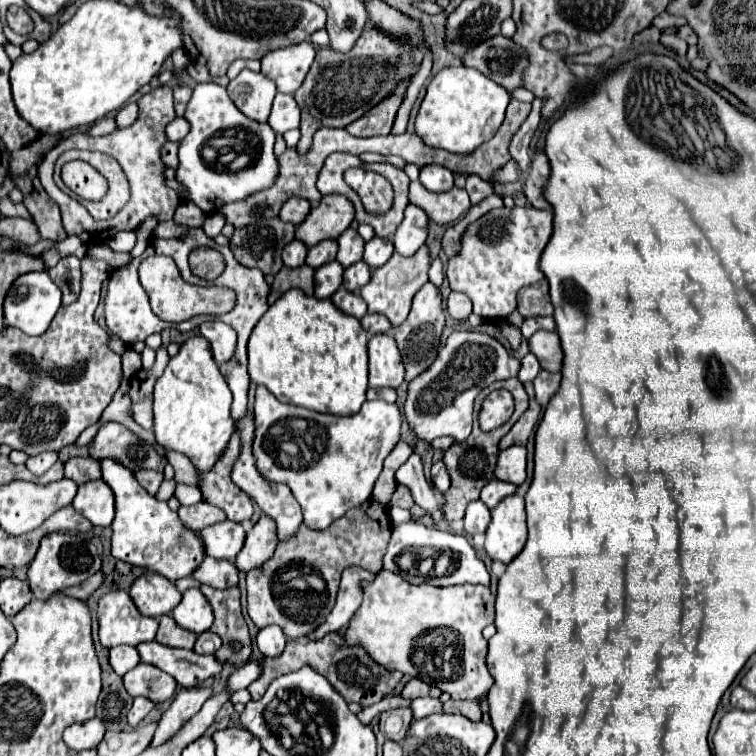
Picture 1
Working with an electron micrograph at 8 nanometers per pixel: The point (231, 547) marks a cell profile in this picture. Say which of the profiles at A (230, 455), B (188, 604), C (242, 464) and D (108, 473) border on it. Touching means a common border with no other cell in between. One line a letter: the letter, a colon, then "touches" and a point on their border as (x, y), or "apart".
A: touches (233, 521)
B: apart
C: apart
D: touches (200, 544)

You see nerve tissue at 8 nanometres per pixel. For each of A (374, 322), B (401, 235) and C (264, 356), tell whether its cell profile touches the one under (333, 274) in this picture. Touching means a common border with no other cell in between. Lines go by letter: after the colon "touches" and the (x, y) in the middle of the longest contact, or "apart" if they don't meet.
A: apart
B: apart
C: touches (320, 298)

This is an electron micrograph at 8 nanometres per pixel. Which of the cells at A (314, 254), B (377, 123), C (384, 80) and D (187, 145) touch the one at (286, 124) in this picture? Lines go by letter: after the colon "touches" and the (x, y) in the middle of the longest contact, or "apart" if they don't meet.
A: apart
B: apart
C: touches (299, 108)
D: touches (271, 127)

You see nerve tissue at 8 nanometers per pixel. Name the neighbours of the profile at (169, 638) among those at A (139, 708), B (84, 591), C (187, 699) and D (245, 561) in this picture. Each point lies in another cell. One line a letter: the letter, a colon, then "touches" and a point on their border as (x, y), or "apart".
A: apart
B: apart
C: apart
D: apart

